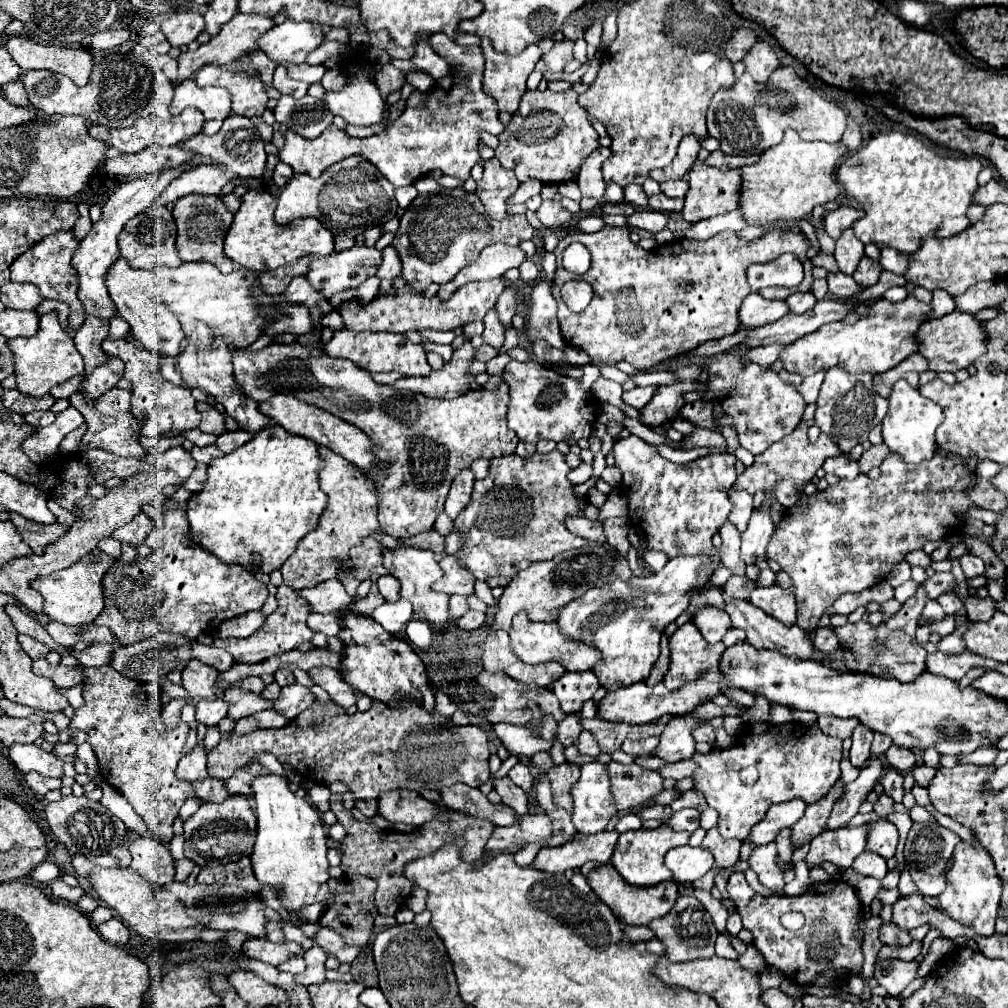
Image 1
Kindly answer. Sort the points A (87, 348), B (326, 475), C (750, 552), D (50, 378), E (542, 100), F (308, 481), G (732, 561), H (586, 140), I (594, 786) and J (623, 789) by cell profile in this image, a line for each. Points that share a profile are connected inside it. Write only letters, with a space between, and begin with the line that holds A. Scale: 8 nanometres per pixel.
A
B
C
D
E H
F
G
I
J

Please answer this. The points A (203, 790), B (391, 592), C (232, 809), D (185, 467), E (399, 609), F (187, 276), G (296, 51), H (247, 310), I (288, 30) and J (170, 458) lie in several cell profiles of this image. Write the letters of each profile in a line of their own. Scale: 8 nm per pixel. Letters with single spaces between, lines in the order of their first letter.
A
B
C
D J
E
F H
G I

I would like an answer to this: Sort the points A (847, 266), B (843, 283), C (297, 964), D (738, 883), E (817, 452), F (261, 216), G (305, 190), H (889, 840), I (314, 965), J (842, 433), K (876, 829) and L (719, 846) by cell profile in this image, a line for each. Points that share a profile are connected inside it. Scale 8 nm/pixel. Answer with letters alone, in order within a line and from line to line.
A
B
C
D
E
F
G
H K
I
J
L

